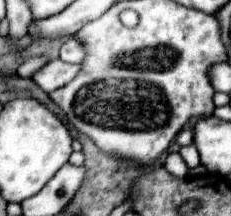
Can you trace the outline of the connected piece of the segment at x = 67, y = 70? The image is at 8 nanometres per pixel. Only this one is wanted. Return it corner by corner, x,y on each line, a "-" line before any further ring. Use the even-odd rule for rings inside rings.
52,60
42,70
32,74
32,82
38,84
46,94
50,94
62,88
64,84
68,84
76,76
78,68
80,68
78,64
66,64
62,60

